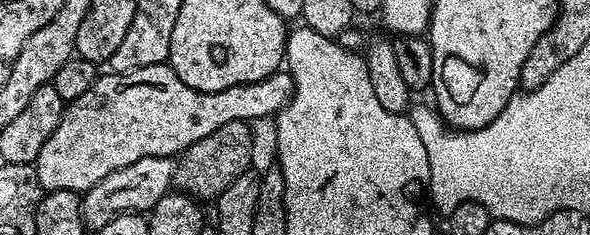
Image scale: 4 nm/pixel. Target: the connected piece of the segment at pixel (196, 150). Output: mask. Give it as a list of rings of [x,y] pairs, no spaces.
[[[231,121],[218,131],[210,131],[206,139],[198,139],[183,153],[179,154],[175,162],[176,176],[174,185],[179,192],[195,197],[197,202],[215,202],[217,197],[238,179],[238,175],[249,172],[252,166],[252,129],[253,126],[247,121]]]

